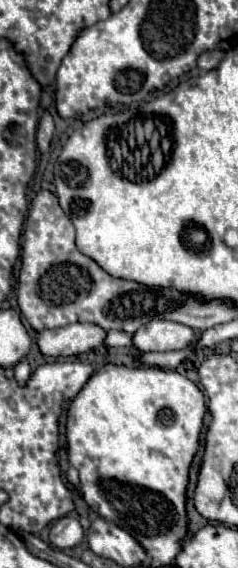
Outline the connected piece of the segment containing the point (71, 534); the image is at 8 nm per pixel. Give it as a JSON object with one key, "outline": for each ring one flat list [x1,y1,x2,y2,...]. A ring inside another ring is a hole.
{"outline":[[69,515,57,519,49,533,49,541,57,549,75,547,81,543,81,539,83,539,83,527,75,517,69,517]]}

